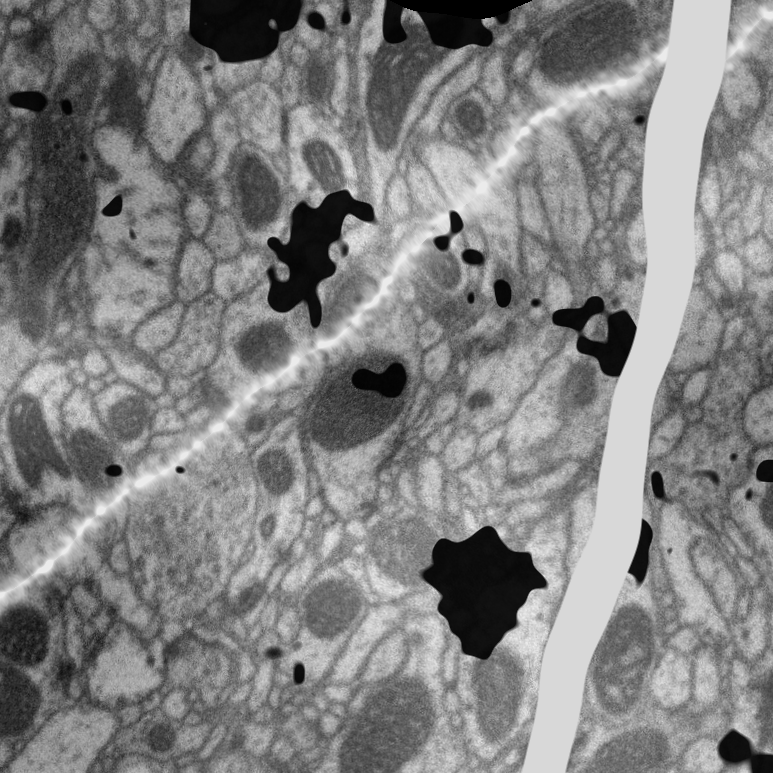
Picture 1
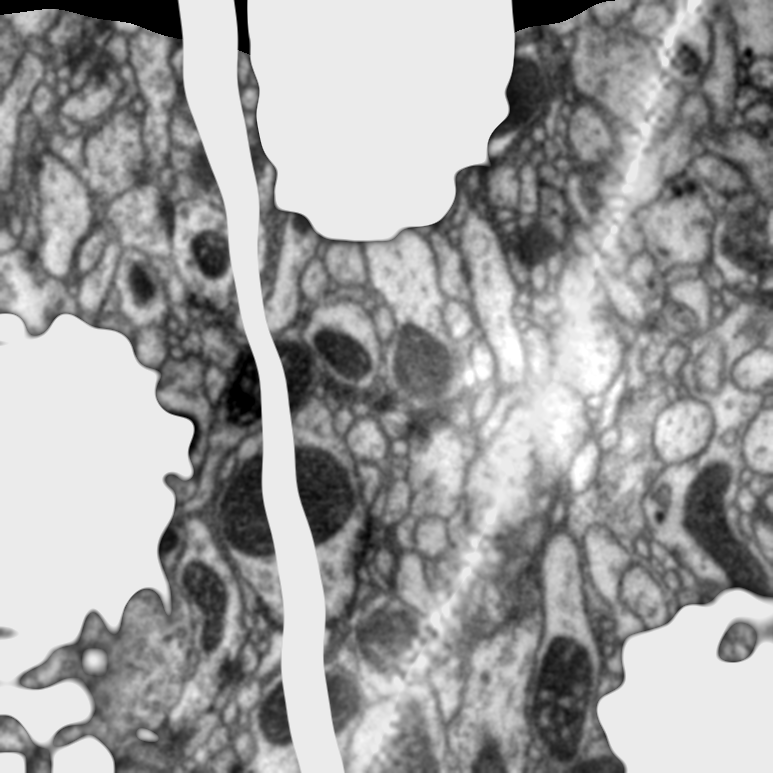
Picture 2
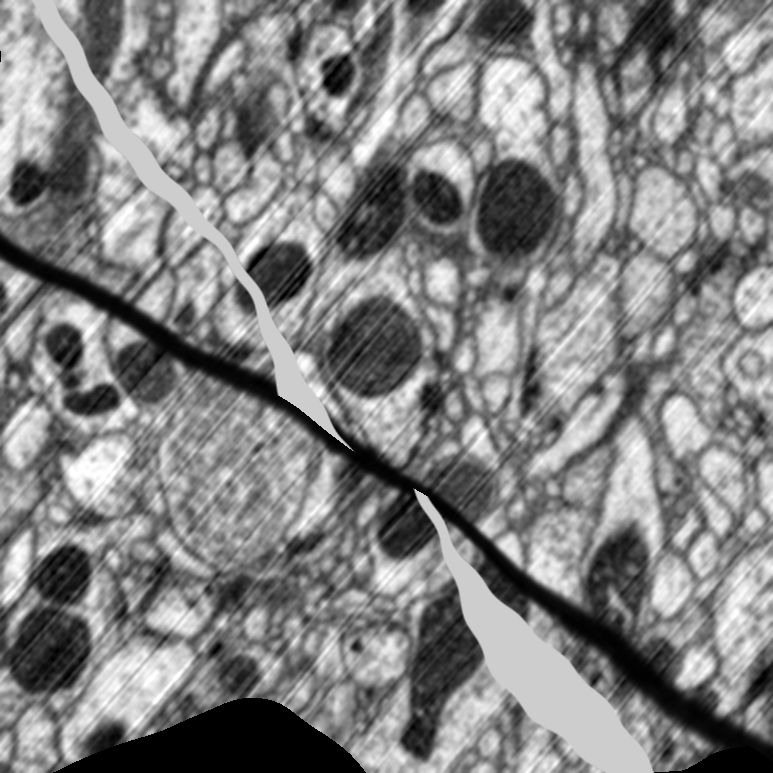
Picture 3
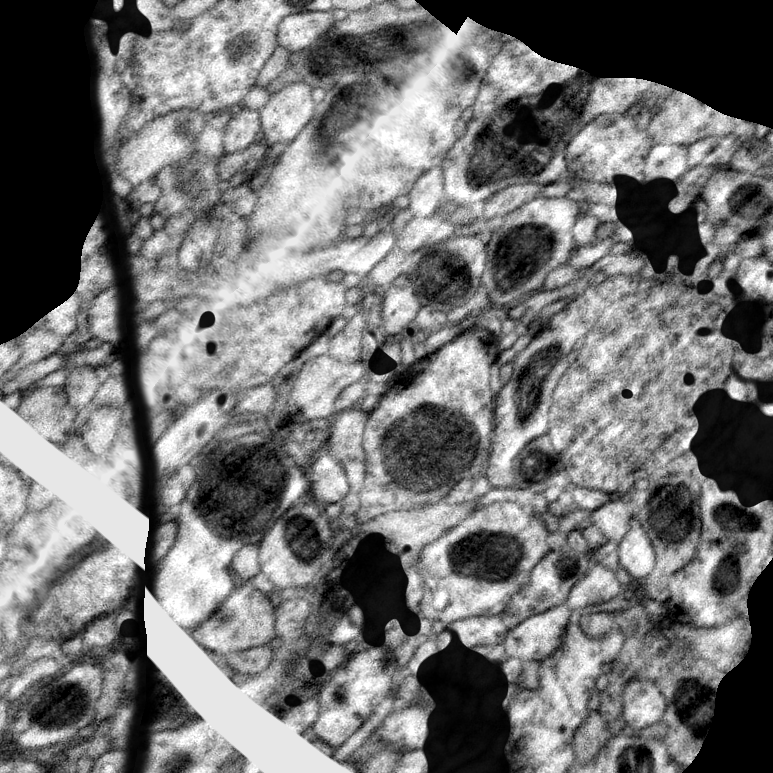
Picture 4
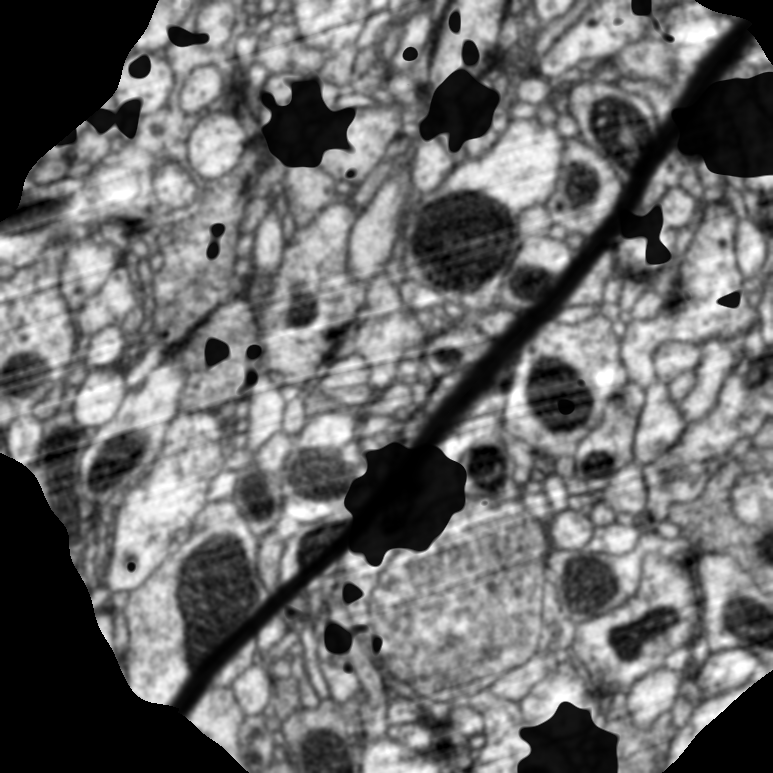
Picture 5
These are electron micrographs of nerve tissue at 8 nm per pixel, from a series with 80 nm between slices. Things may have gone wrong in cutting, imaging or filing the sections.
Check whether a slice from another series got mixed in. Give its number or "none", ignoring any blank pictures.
none

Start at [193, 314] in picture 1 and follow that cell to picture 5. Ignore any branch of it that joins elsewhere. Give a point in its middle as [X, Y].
[609, 448]

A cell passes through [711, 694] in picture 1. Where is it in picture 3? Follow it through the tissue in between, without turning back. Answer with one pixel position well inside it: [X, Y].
[703, 553]

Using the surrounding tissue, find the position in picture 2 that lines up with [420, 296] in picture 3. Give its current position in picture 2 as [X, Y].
[347, 445]

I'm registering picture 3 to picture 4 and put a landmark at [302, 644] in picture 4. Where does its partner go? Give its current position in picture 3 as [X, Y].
[394, 102]

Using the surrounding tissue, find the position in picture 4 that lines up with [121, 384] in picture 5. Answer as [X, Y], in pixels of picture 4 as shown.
[280, 139]

